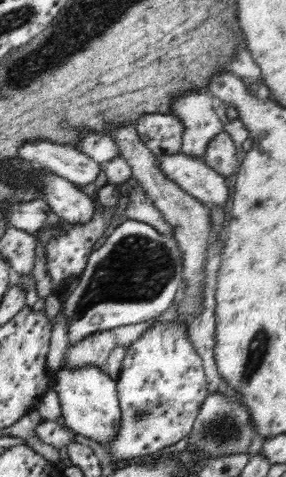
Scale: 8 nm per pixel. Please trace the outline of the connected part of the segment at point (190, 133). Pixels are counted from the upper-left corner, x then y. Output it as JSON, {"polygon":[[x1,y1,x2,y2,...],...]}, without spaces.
{"polygon":[[194,87,178,93,169,104,168,113,183,126,182,152,203,158,206,143,223,130,212,97,202,87]]}

